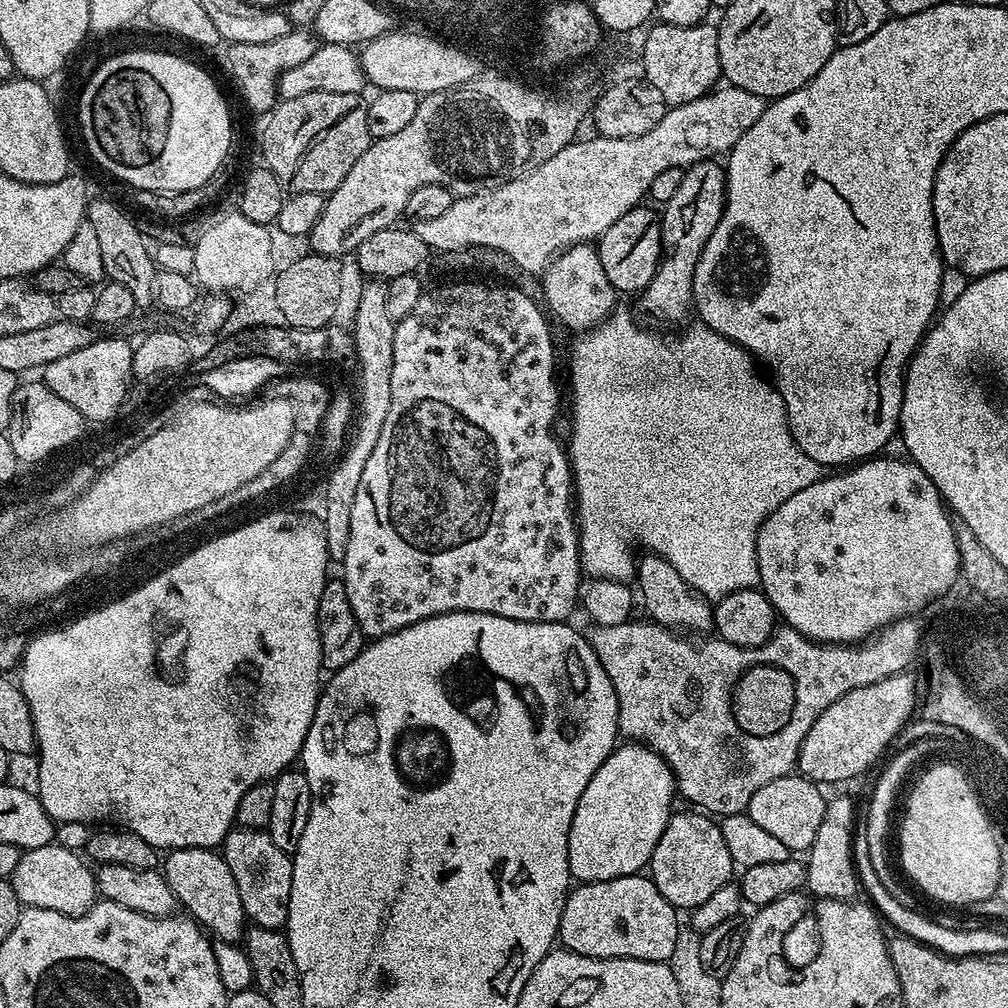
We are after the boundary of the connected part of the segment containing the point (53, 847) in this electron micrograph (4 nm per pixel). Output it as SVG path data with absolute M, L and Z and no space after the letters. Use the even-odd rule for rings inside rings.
M60 842L21 851L20 861L18 866L14 866L10 879L21 905L29 908L45 908L58 910L67 916L81 916L98 899L93 869L88 869L80 861L78 853L63 848Z

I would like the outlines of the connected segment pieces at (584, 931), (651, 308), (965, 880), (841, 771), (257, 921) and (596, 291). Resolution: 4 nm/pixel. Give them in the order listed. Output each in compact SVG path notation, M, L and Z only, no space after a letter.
M647 875L623 876L593 884L580 882L566 898L558 940L563 947L583 956L668 962L682 931L676 916L678 909L662 898L658 886Z
M709 158L699 160L684 168L684 177L678 190L674 190L674 198L663 205L660 216L660 233L662 234L662 250L660 265L654 278L645 286L639 297L644 312L652 320L660 324L680 324L694 308L692 287L694 286L694 270L698 266L698 258L710 242L710 234L714 234L714 226L724 213L724 203L728 197L728 178L723 163Z
M939 762L926 769L913 786L908 805L904 808L904 821L900 824L900 864L926 895L944 904L980 904L996 896L1001 872L996 829L963 767Z
M905 670L876 682L868 682L866 686L858 686L842 694L838 702L826 706L818 722L810 726L810 734L799 741L799 775L824 786L862 775L887 750L888 743L901 735L913 719L912 711L917 711L916 680L910 673Z
M239 826L228 833L222 855L226 866L230 866L230 874L234 874L245 917L257 928L283 929L288 922L290 886L294 882L292 856L274 846L274 838L267 830Z
M595 243L571 244L563 249L544 269L542 281L545 288L543 303L547 311L573 328L573 333L583 334L595 328L607 320L617 307L618 293L610 286L606 270L602 270L602 258Z

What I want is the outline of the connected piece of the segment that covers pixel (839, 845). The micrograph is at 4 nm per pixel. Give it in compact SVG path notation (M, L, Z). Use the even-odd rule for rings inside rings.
M836 796L828 800L822 826L818 826L818 838L814 838L806 856L808 865L806 888L813 897L825 900L848 900L857 895L858 877L856 862L853 859L853 835L857 824L856 808L852 805L850 797Z

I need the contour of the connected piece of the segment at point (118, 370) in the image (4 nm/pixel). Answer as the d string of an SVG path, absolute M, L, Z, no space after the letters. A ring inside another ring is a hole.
M112 336L109 340L98 338L90 346L82 346L82 350L74 350L74 354L66 354L66 358L58 358L58 362L50 362L42 369L42 382L51 392L58 394L78 414L82 414L85 421L108 420L115 412L120 412L124 406L120 396L130 390L132 375L131 343Z

